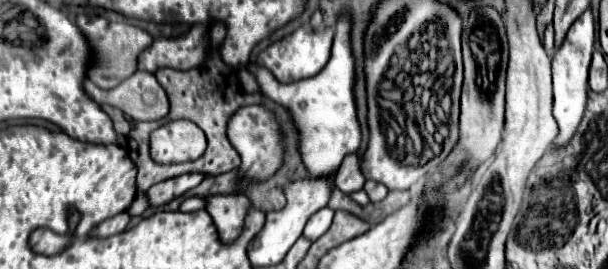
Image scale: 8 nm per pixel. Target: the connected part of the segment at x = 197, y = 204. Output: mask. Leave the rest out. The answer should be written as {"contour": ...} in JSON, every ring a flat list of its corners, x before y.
{"contour":[[189,197,181,203,181,211,199,211,205,209,205,205,207,205,205,197]]}

